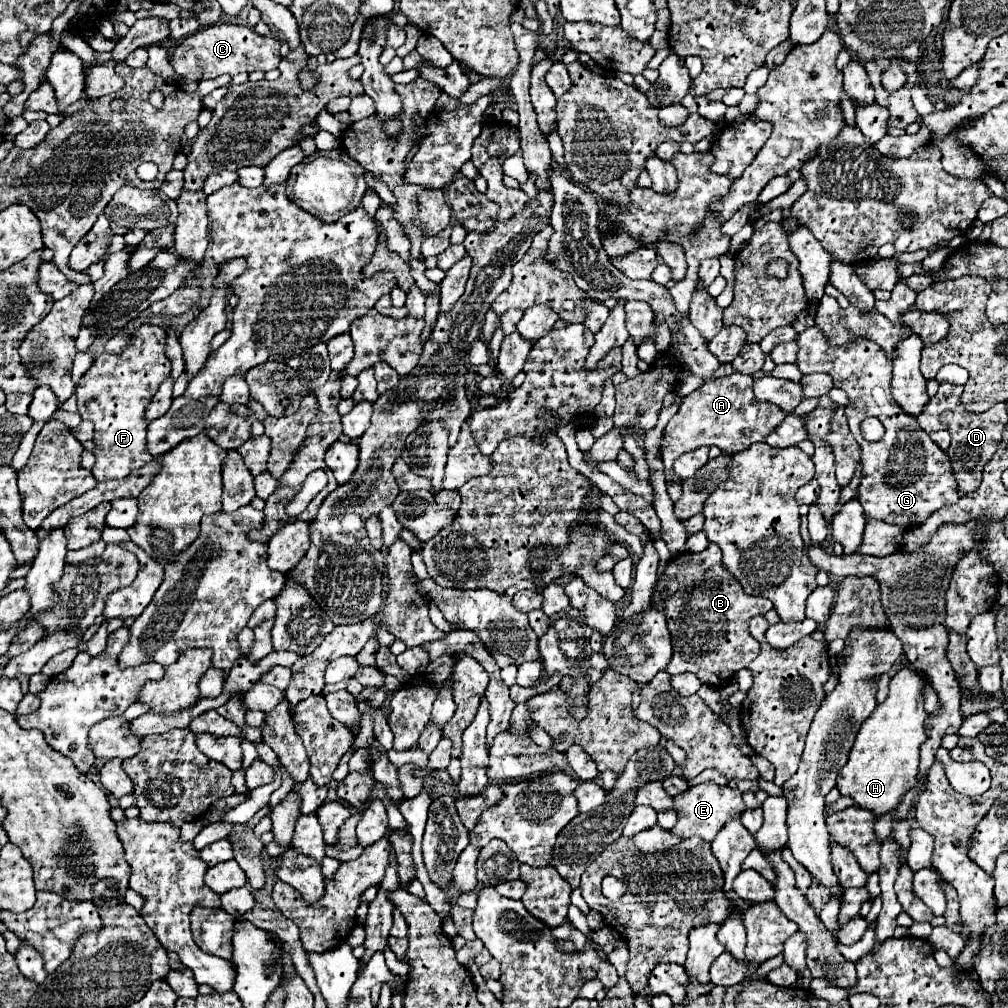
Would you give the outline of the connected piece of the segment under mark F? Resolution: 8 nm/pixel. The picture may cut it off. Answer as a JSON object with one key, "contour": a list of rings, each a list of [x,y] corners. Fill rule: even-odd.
{"contour":[[[142,324],[134,330],[132,334],[132,342],[126,346],[126,356],[120,354],[108,354],[102,352],[94,358],[90,370],[82,376],[80,384],[76,386],[76,396],[78,396],[78,412],[84,420],[92,420],[94,422],[94,456],[96,462],[92,466],[92,474],[98,482],[102,480],[112,480],[112,478],[124,478],[128,476],[132,470],[144,466],[146,462],[152,460],[152,456],[146,450],[146,420],[144,420],[144,410],[148,406],[148,402],[152,400],[152,396],[156,394],[156,390],[160,388],[160,382],[164,382],[164,378],[168,378],[170,374],[170,362],[164,354],[164,346],[166,346],[166,334],[164,328],[154,326],[154,324]]]}

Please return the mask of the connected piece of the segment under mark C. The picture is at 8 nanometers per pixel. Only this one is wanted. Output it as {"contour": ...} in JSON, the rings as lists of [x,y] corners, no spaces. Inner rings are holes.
{"contour":[[[216,22],[206,30],[198,30],[198,34],[188,36],[180,44],[172,48],[174,52],[168,56],[174,72],[184,80],[206,80],[218,78],[222,74],[236,76],[238,72],[254,72],[254,70],[274,70],[280,62],[280,42],[276,38],[266,38],[256,34],[254,30],[232,24],[232,22]]]}

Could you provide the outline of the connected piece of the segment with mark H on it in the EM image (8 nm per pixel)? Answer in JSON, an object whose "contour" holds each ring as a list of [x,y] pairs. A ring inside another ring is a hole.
{"contour":[[[904,666],[890,680],[888,698],[876,706],[876,710],[862,724],[856,742],[850,750],[850,758],[846,766],[838,774],[838,790],[842,796],[854,798],[856,806],[870,810],[876,818],[892,812],[900,798],[904,798],[904,790],[912,790],[916,786],[918,774],[918,748],[926,740],[924,730],[924,688],[922,674],[916,674],[914,668]]]}

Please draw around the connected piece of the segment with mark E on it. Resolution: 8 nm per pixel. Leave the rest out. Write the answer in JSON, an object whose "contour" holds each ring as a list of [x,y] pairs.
{"contour":[[[704,782],[704,784],[692,786],[688,792],[676,796],[674,800],[676,800],[676,808],[678,808],[678,824],[672,828],[672,834],[680,836],[680,838],[690,838],[690,836],[698,834],[706,842],[712,842],[716,838],[716,834],[724,828],[724,824],[732,818],[740,818],[746,808],[746,804],[742,800],[742,792],[738,788],[718,786],[714,782]]]}

